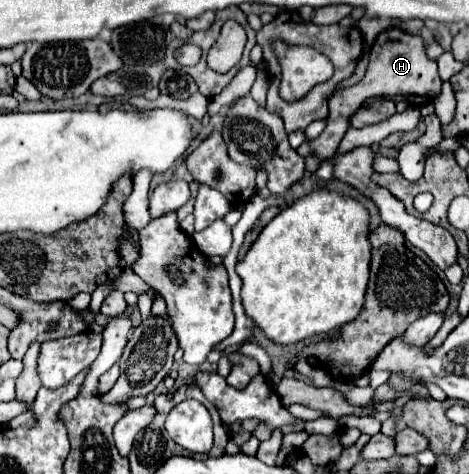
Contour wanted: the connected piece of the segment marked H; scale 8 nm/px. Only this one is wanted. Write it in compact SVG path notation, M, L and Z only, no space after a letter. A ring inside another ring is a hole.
M392 28L392 30L384 30L372 50L370 50L370 64L366 70L366 76L346 88L336 92L330 98L330 114L328 114L328 124L324 128L324 132L316 138L316 140L306 140L300 148L298 154L300 156L316 156L320 162L330 160L336 154L336 148L340 144L340 140L344 138L346 130L348 130L348 118L362 106L364 100L368 100L370 96L404 96L404 98L418 98L418 102L426 102L428 98L434 100L438 96L442 88L442 80L438 78L438 70L436 70L436 62L426 58L424 52L424 42L418 36L410 36L400 28Z

